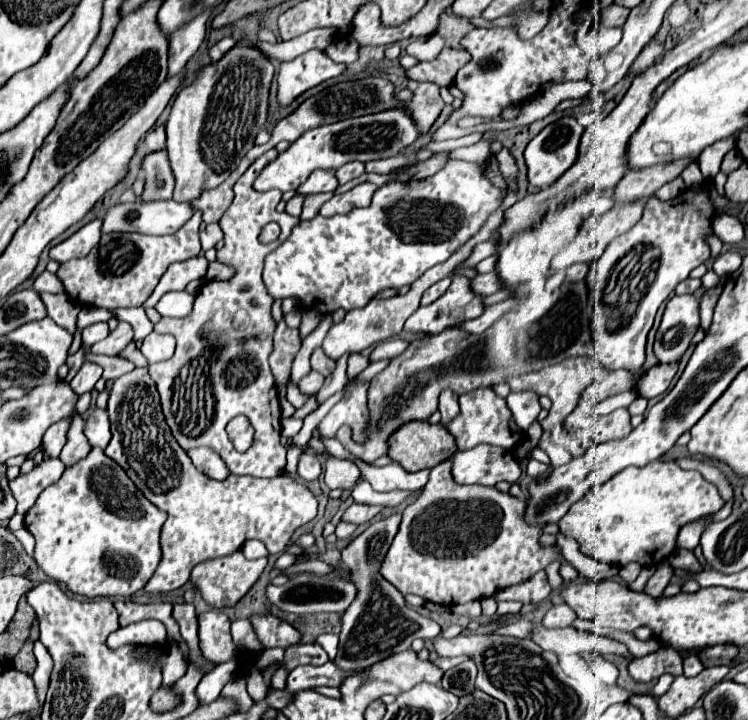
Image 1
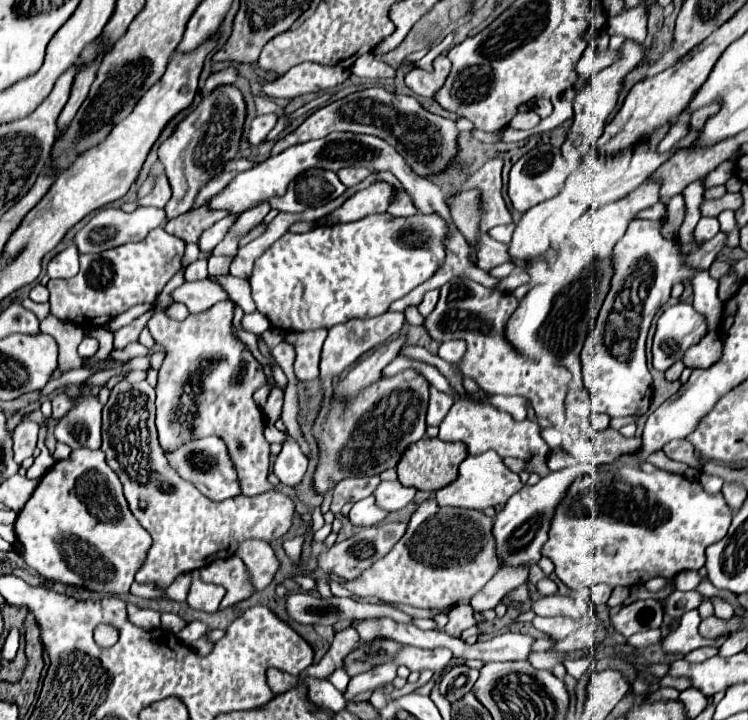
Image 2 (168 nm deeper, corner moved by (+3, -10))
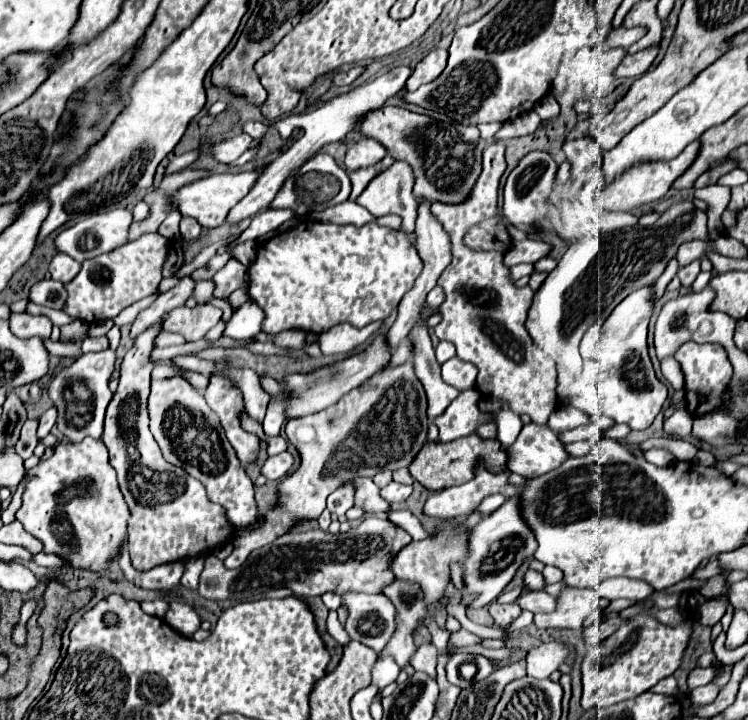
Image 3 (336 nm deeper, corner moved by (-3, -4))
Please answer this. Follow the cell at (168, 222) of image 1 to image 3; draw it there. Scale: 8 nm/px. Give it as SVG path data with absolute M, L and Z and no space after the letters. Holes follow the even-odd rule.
M112 209L108 213L98 213L98 215L90 215L86 219L82 219L80 223L76 223L74 227L68 227L64 231L60 231L54 239L56 251L58 253L66 253L76 261L84 261L84 259L92 259L98 257L102 253L108 253L120 245L124 245L128 241L128 227L132 223L132 213L128 209Z

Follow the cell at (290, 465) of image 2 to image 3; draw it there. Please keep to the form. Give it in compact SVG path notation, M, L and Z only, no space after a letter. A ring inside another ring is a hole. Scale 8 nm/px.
M286 451L286 453L280 453L276 457L268 457L266 463L260 467L260 473L268 481L278 481L278 479L282 479L290 471L292 465L294 465L294 457L292 457L290 451Z

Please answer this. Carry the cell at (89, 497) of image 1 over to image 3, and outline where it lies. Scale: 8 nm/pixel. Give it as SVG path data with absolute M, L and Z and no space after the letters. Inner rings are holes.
M90 437L72 443L62 439L52 457L44 459L40 465L26 469L24 473L26 487L22 495L22 505L16 511L16 519L24 525L28 533L44 543L44 553L56 553L70 561L76 569L102 571L110 569L108 559L116 559L120 547L126 543L126 523L128 523L128 507L124 505L124 497L118 489L116 471L108 463L108 451L102 441L92 441Z

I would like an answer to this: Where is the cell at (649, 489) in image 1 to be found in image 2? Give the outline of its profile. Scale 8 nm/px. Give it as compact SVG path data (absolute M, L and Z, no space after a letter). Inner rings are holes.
M640 469L608 471L602 475L586 475L570 487L566 499L558 505L554 525L550 527L550 539L542 547L542 553L552 559L558 579L570 589L596 583L634 587L656 575L672 579L680 571L698 571L706 559L704 549L726 535L730 521L732 511L722 493L708 495L700 483L692 483L684 475L668 471L644 473Z

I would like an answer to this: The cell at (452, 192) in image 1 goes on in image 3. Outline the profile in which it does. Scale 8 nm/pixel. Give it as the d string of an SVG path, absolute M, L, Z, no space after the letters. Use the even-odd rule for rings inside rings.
M306 219L306 221L300 221L298 225L290 227L288 231L282 231L282 233L274 235L262 247L258 247L256 261L248 269L248 293L250 293L250 299L264 311L262 331L270 333L270 335L276 335L276 333L286 331L286 329L302 329L306 333L310 333L310 331L312 333L324 333L324 331L328 331L330 327L334 327L338 323L350 323L354 327L366 327L366 325L374 323L374 321L384 321L392 313L392 309L398 307L398 303L404 297L404 293L408 293L408 289L412 289L416 277L420 275L422 261L420 261L420 257L416 253L414 241L416 241L414 233L412 233L412 237L404 237L404 233L392 231L388 227L380 227L374 221L364 225L364 227L354 227L354 225L332 225L332 223L318 223L318 221Z

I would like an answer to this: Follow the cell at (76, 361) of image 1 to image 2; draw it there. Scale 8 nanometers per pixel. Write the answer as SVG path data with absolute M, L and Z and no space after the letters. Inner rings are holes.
M60 393L52 399L52 419L60 419L66 415L66 411L70 411L70 395L68 393Z

